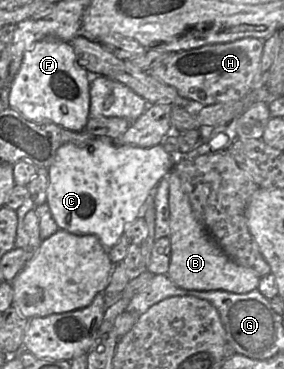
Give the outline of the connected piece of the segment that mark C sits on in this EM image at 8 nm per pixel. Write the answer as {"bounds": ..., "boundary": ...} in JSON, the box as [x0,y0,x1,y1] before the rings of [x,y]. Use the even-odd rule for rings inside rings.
{"bounds":[46,137,176,249],"boundary":[[[98,137],[84,145],[63,144],[48,167],[49,182],[46,203],[59,227],[73,234],[94,234],[102,245],[110,249],[123,235],[126,227],[138,218],[142,205],[158,183],[176,165],[176,158],[157,144],[150,148],[125,145],[108,137]]]}

